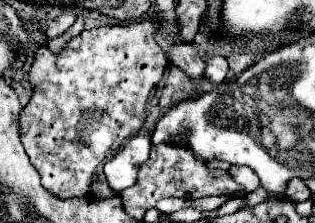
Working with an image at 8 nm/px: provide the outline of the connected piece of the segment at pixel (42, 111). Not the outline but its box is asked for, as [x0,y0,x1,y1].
[21,17,169,199]

